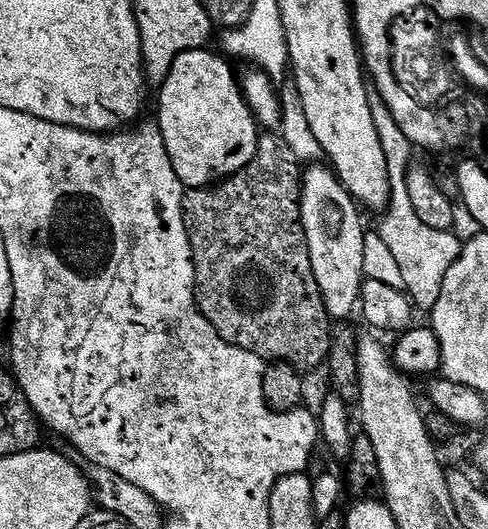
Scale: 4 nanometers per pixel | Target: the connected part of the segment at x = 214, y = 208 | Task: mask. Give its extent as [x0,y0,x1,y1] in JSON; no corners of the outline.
[183,131,333,371]

